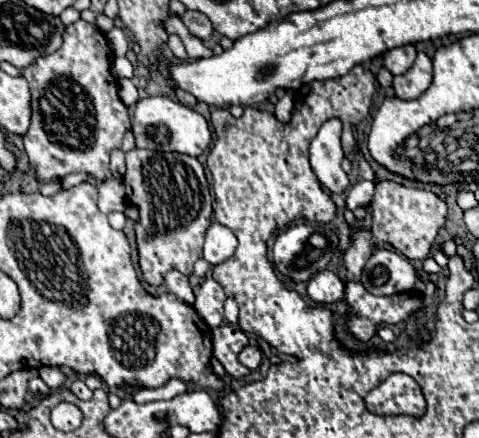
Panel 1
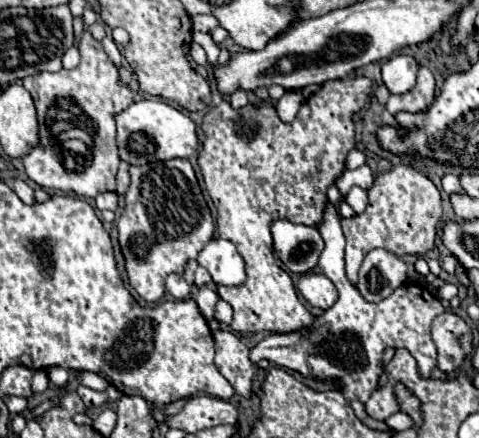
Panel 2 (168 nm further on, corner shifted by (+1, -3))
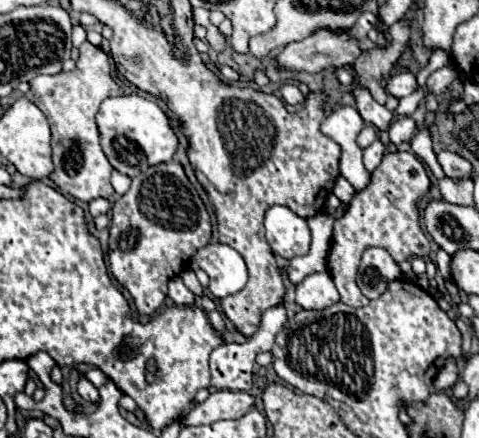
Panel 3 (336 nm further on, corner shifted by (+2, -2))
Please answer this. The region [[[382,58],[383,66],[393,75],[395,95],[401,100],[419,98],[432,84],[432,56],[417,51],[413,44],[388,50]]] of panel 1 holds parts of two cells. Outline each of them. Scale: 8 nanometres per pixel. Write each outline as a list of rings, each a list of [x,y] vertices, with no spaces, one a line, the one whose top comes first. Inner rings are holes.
[[[413,44],[399,46],[383,53],[383,66],[392,73],[393,76],[401,76],[412,67],[417,56],[417,50]]]
[[[417,51],[417,56],[412,67],[401,76],[393,76],[396,97],[401,100],[414,100],[422,96],[432,84],[433,61],[432,56]]]

